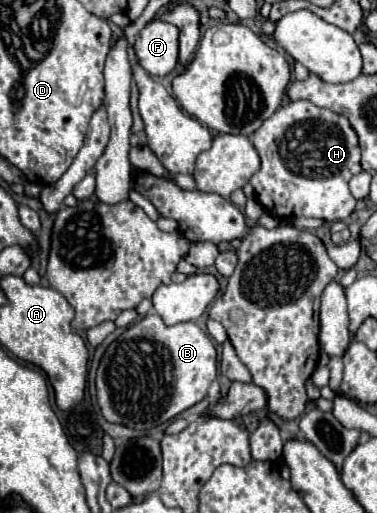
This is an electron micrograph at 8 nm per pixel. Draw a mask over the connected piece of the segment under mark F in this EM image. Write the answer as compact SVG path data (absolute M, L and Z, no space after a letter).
M150 21L134 39L134 53L146 73L168 75L178 63L178 29L164 21Z

